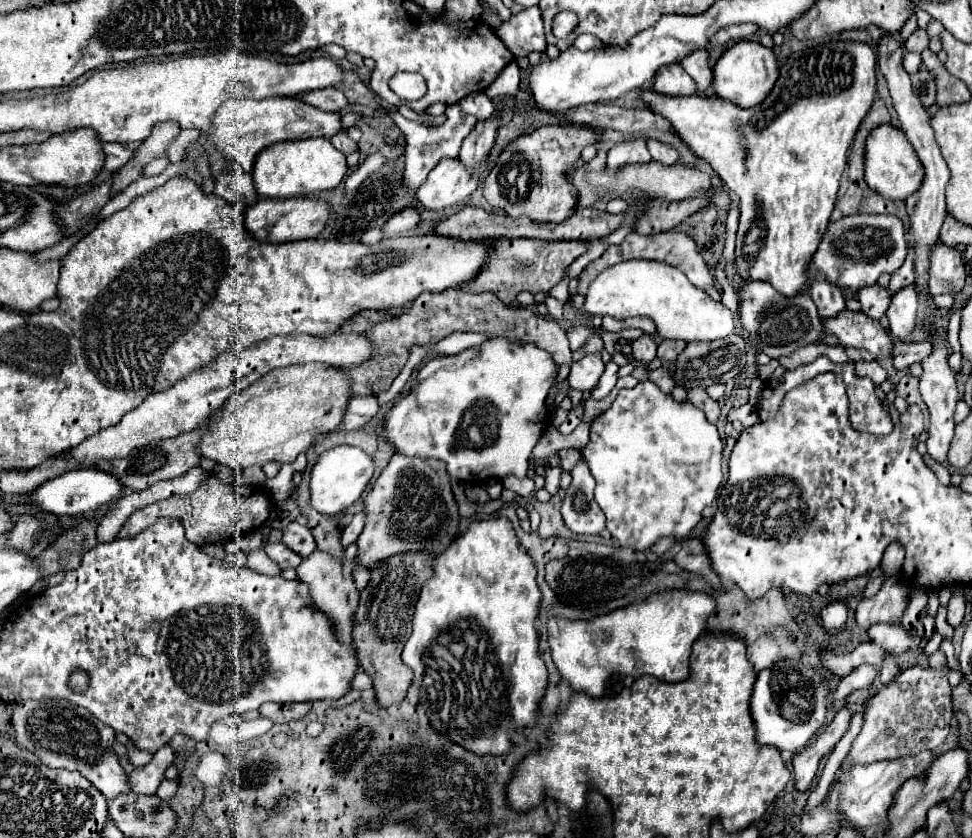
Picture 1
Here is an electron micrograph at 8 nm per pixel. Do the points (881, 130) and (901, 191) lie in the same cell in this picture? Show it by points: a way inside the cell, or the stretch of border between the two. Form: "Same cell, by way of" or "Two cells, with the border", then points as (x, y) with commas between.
Same cell, by way of (896, 168), (902, 177)

